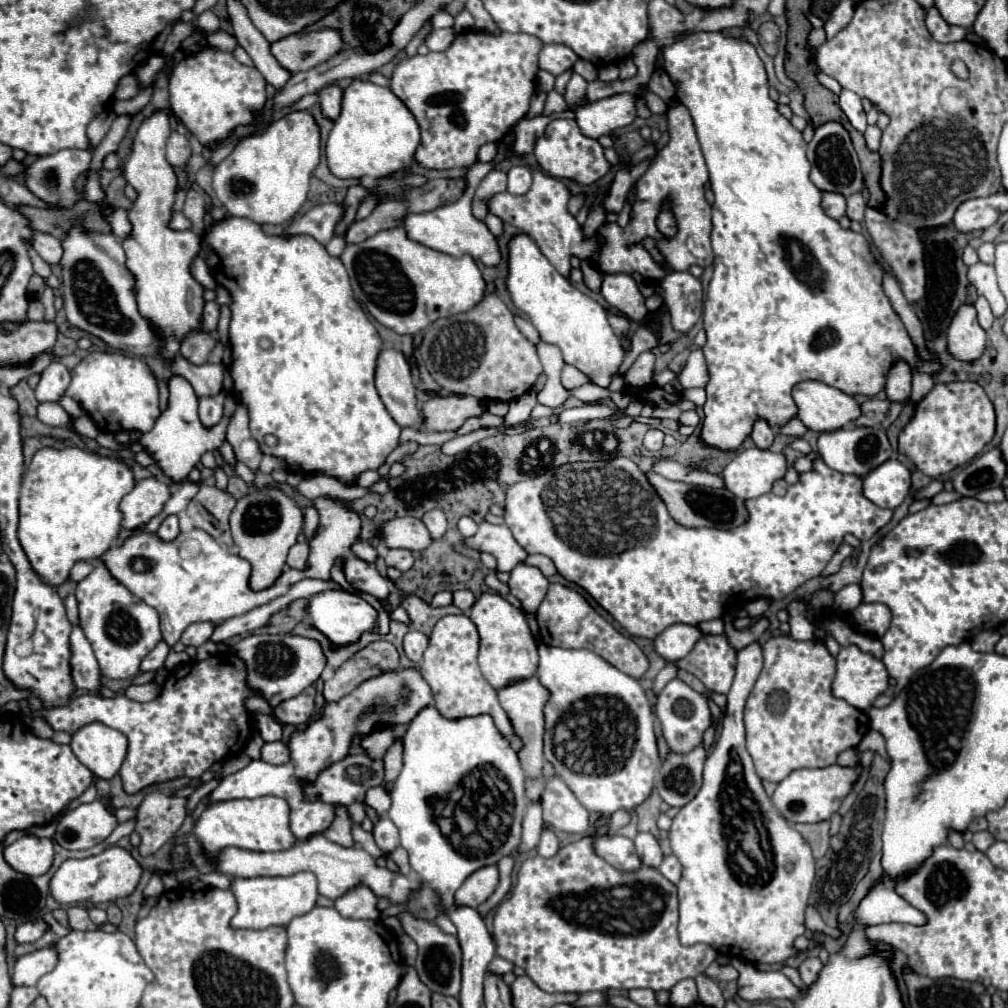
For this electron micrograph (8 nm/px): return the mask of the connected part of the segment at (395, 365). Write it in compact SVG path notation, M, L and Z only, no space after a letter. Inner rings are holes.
M383 348L379 352L375 368L375 388L387 412L399 426L421 424L411 366L401 352L393 348Z

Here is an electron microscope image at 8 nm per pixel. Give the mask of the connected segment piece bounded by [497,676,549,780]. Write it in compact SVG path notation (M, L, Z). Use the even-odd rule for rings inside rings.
M535 676L531 678L523 678L523 680L515 680L503 688L497 690L499 702L503 706L503 710L507 712L511 726L515 730L515 734L521 738L523 746L519 750L519 762L527 774L529 780L543 780L543 704L549 698L549 692L545 692L545 688L539 684L539 680Z

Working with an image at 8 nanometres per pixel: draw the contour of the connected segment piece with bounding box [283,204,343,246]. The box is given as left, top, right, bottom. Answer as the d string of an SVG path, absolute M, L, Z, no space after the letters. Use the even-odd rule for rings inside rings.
M321 204L321 208L313 206L307 214L293 218L293 222L285 228L283 236L307 234L325 246L333 238L333 230L335 224L341 220L341 214L343 210L339 204Z

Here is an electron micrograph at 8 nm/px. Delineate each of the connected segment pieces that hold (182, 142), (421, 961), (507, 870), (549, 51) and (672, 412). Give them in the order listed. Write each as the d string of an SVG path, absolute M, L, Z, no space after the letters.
M171 132L167 140L167 162L171 166L185 166L189 156L191 156L189 140L179 132Z
M409 914L401 916L401 924L405 932L417 942L419 956L417 956L417 972L423 984L427 984L433 992L441 992L447 996L457 996L461 988L461 946L457 936L445 934L437 924L413 918Z
M509 854L509 856L503 856L499 862L497 862L497 868L499 868L499 884L495 888L495 892L477 908L477 912L485 918L489 914L489 910L493 910L503 898L505 894L509 892L511 888L511 872L513 872L513 864L515 864L515 854Z
M545 44L539 53L539 68L559 76L577 62L577 54L563 44Z
M685 398L678 405L671 405L667 408L655 408L651 417L660 419L675 419L679 420L681 412L686 410L695 410L696 405Z

